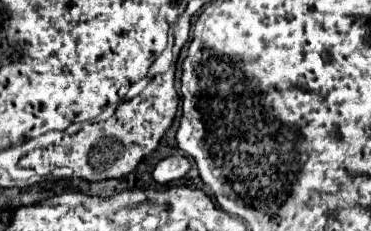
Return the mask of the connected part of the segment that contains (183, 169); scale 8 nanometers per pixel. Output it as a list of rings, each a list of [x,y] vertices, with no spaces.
[[[171,155],[157,163],[153,171],[153,179],[161,185],[167,185],[181,179],[187,171],[189,171],[189,161],[183,155]]]

